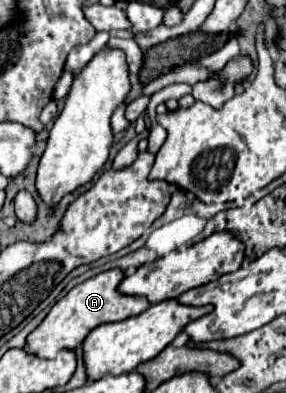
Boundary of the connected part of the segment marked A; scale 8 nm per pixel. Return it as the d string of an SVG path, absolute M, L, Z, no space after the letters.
M110 269L104 273L98 273L90 277L88 281L76 285L70 289L44 317L44 321L28 335L26 341L26 351L38 357L54 359L60 349L76 349L86 335L102 325L102 323L112 323L112 321L122 321L134 315L140 315L150 307L150 301L146 297L136 297L136 295L124 295L118 291L118 285L124 279L122 269Z

